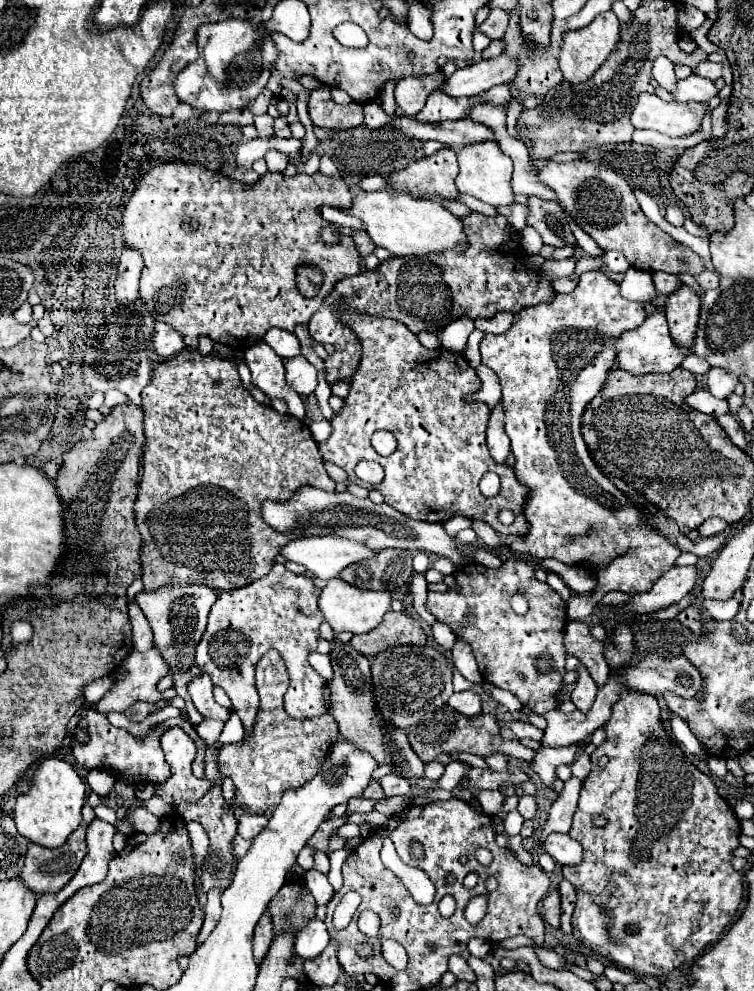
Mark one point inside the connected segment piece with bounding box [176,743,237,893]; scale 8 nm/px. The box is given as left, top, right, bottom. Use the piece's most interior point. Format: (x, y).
(221, 827)

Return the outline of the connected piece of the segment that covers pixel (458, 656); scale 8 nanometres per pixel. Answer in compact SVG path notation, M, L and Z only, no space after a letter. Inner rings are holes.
M455 639L455 645L453 645L453 665L459 669L459 673L473 681L473 683L481 683L481 675L479 675L479 669L477 669L477 663L475 663L475 657L471 655L471 647L465 639Z

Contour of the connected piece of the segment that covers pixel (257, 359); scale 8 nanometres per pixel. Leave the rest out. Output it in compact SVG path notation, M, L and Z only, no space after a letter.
M263 341L251 345L243 355L245 355L245 363L251 369L253 385L257 385L267 397L285 399L289 413L297 419L303 419L305 407L301 403L301 397L295 391L291 391L285 383L283 359L275 355L275 351Z

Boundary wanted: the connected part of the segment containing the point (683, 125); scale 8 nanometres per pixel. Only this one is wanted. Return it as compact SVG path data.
M641 93L631 113L631 123L637 129L653 129L669 137L683 137L701 129L705 111L705 103L663 101L657 95Z

